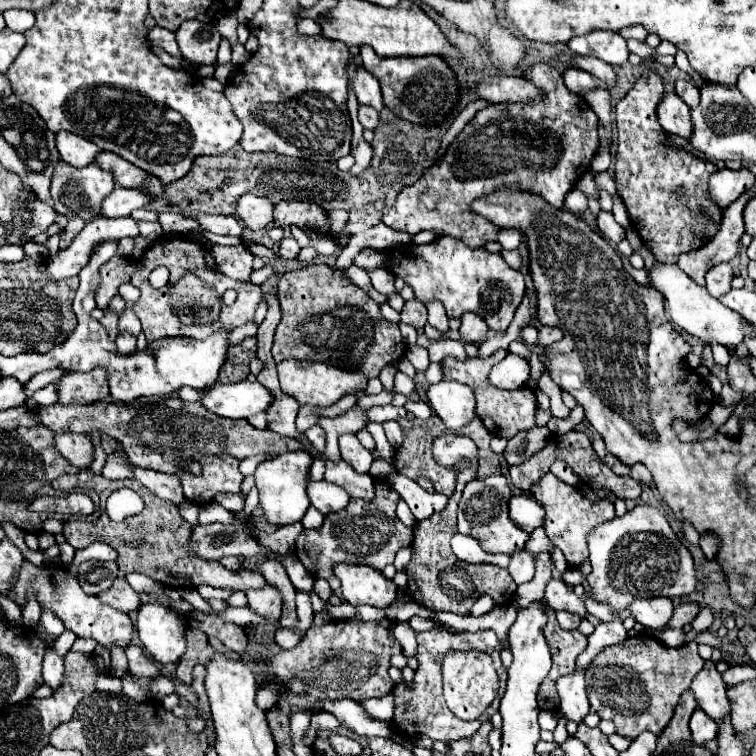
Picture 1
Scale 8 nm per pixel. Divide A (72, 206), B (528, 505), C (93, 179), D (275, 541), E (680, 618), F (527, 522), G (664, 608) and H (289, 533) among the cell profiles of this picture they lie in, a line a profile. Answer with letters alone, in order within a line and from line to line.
A C
B F
D H
E
G

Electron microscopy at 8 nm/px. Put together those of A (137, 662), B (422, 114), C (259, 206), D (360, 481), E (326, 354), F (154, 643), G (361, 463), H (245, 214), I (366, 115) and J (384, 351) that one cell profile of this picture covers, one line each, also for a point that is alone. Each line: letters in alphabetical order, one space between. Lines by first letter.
A
B
C H
D
E J
F
G
I

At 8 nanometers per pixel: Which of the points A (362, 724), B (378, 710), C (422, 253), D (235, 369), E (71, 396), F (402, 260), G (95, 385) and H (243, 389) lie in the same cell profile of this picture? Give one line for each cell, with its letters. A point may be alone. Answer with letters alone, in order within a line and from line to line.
A
B
C F
D
E G
H

